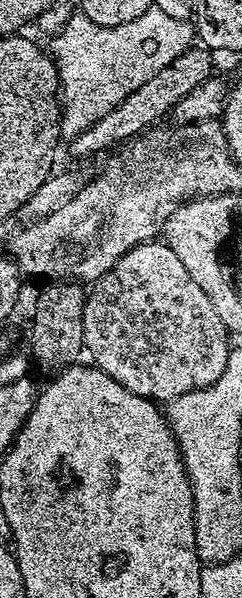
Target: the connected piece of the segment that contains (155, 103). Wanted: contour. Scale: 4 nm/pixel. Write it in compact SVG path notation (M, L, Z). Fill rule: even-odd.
M205 46L189 47L176 57L176 61L172 61L172 65L164 65L164 69L160 69L160 73L156 73L156 77L148 77L148 81L144 81L144 85L140 85L140 89L136 89L120 105L116 105L116 109L112 109L112 113L108 113L108 117L102 117L100 121L96 121L96 125L86 129L84 133L73 136L69 140L71 153L78 159L86 159L89 155L98 155L101 151L108 150L109 147L117 148L126 140L161 124L171 114L174 106L180 101L184 101L184 97L188 97L188 93L192 93L192 89L196 89L196 85L200 85L205 79L210 78L215 70L214 63L210 58L212 58L211 52Z

